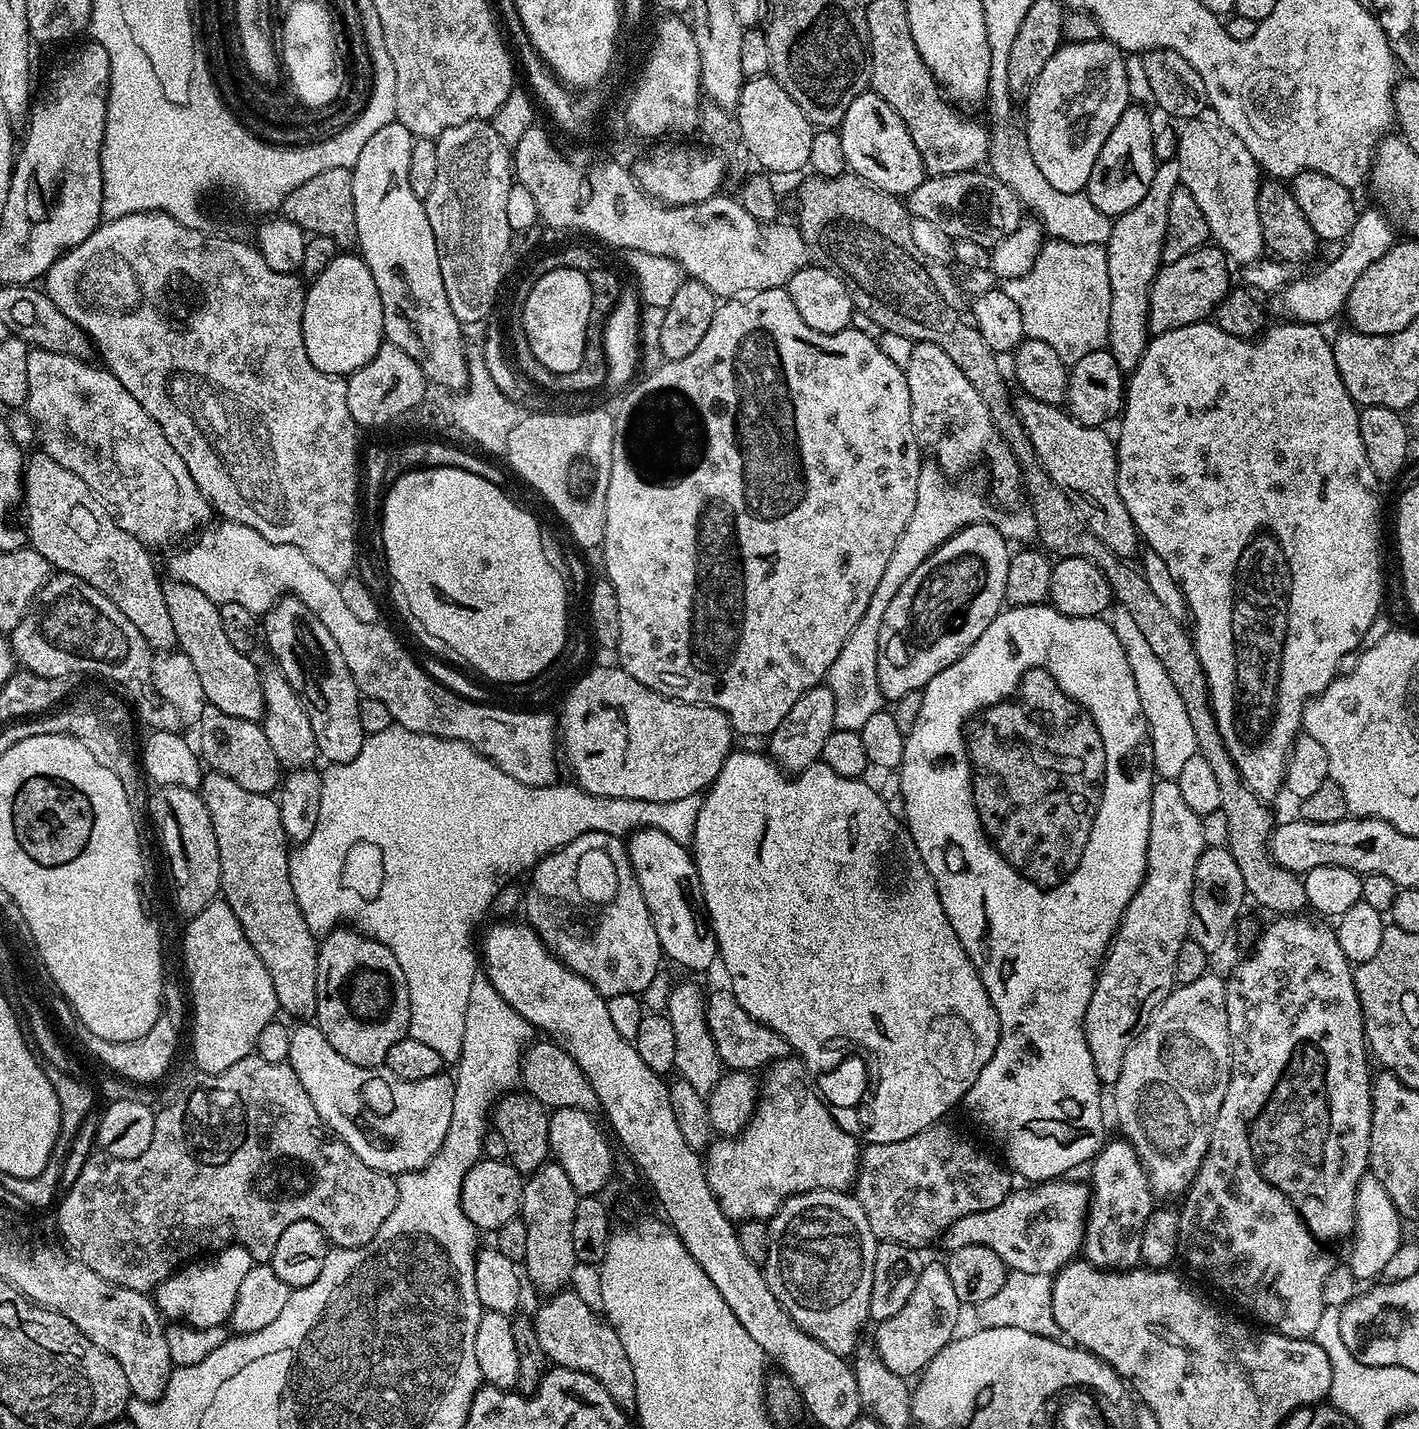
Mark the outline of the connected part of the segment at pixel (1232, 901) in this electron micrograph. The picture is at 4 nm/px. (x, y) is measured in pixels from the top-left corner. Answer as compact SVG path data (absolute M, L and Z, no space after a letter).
M1205 847L1202 858L1198 858L1198 870L1194 870L1194 890L1192 891L1192 917L1188 931L1190 938L1202 946L1210 954L1228 940L1240 911L1244 908L1246 893L1242 870L1238 870L1238 862L1234 862L1227 848Z

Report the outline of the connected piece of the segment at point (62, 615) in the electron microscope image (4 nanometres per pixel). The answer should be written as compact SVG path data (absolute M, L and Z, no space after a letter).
M68 572L49 575L32 607L10 634L10 643L21 669L46 678L101 676L104 680L113 680L128 691L127 699L135 715L138 720L140 715L141 722L149 724L149 729L181 731L178 710L158 694L152 681L153 649L148 647L146 638L138 634L134 622L130 622L106 594L90 586L90 582Z

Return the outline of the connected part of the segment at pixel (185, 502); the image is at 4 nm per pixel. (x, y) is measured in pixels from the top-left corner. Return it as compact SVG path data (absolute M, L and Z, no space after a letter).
M41 348L29 351L26 370L30 377L26 412L36 423L39 447L58 462L58 466L66 466L66 470L78 474L82 482L86 482L88 490L108 505L118 526L122 526L126 534L134 534L134 538L149 546L172 544L175 540L183 541L213 519L214 509L202 490L198 490L194 478L190 478L186 462L178 458L174 446L166 442L166 434L162 434L158 422L142 410L138 398L134 398L134 394L130 394L114 374L100 366L91 368L83 359Z

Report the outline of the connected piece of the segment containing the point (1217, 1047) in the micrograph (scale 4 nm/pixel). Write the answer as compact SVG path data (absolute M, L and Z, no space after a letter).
M1205 974L1202 978L1194 978L1194 982L1186 982L1179 986L1173 987L1172 992L1158 1006L1158 1010L1150 1018L1146 1030L1134 1038L1130 1050L1126 1050L1126 1058L1122 1058L1122 1074L1118 1074L1118 1082L1114 1085L1116 1092L1116 1120L1120 1123L1123 1139L1128 1140L1138 1154L1138 1158L1144 1164L1148 1172L1148 1181L1152 1187L1153 1197L1160 1196L1177 1196L1183 1197L1188 1191L1188 1187L1194 1182L1198 1170L1202 1166L1202 1158L1206 1158L1208 1153L1208 1143L1212 1133L1212 1123L1222 1106L1222 1098L1226 1098L1226 1090L1230 1082L1232 1073L1232 1043L1228 1033L1228 1019L1226 1018L1226 986L1224 985L1225 977L1212 976Z

